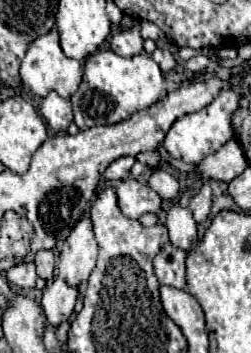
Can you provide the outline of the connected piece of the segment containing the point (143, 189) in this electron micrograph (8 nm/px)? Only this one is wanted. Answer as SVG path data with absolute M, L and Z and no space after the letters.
M127 179L115 185L119 207L125 217L139 219L145 213L157 213L161 209L161 197L149 187L135 179Z

